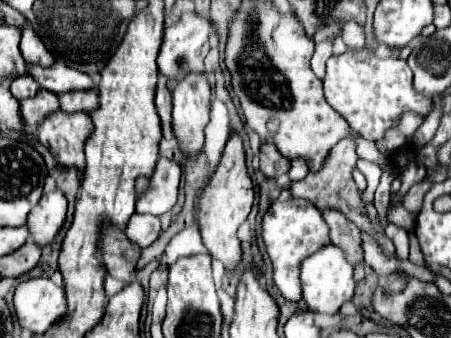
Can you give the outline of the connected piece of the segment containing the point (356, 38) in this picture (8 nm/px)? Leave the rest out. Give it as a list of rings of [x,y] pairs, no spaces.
[[[346,21],[342,25],[342,41],[346,43],[350,51],[362,49],[364,47],[364,29],[354,21]]]

